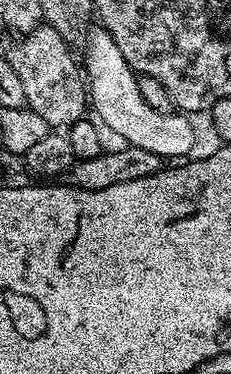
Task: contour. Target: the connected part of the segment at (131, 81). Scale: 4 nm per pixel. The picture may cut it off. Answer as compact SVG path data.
M91 28L85 34L86 61L84 57L84 73L88 78L88 101L92 106L95 118L108 127L113 127L119 135L124 135L126 144L144 147L144 151L152 151L152 155L160 155L164 159L186 159L194 149L194 129L190 126L191 118L178 111L159 113L140 95L138 77L129 63L116 47L116 39L107 29Z

